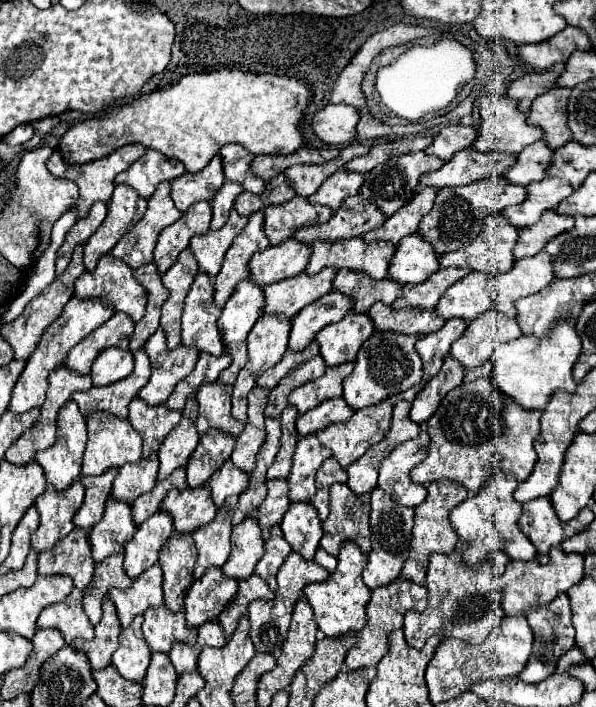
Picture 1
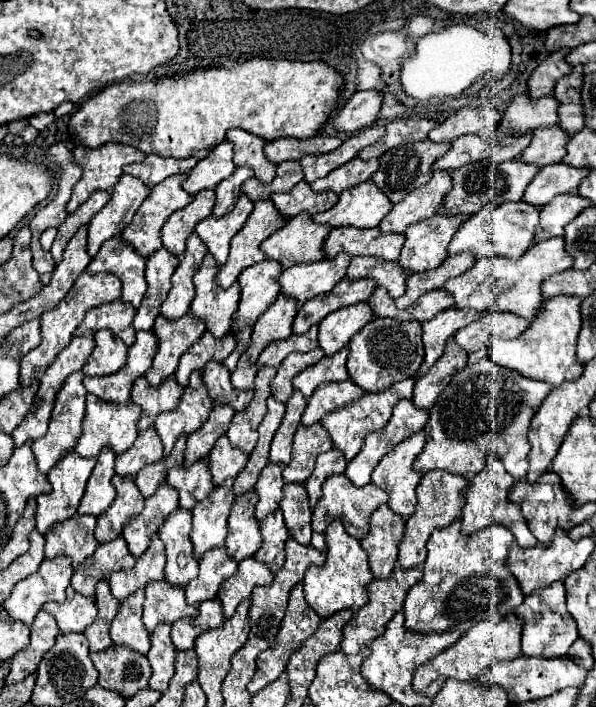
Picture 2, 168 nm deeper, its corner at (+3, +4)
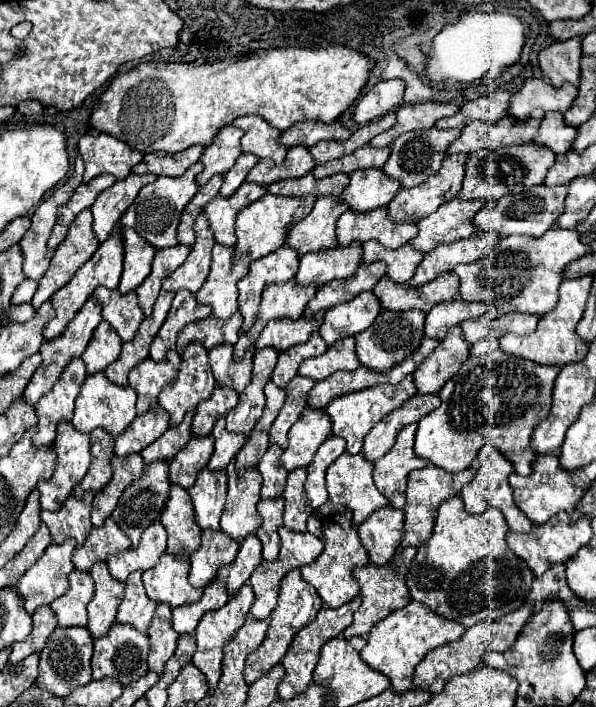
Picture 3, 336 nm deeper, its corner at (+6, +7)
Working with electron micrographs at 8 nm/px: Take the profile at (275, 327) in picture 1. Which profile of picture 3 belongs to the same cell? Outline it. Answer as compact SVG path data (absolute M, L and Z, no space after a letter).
M288 280L284 284L268 284L262 294L262 302L256 314L256 322L250 330L240 334L240 340L234 344L234 358L242 360L242 354L256 340L262 328L276 318L300 318L306 304L314 298L316 286L298 286L298 282Z

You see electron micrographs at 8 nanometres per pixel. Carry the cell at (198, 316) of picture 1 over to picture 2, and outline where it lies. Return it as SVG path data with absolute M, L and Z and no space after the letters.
M205 255L201 269L193 277L195 299L191 303L189 313L205 321L207 331L211 331L215 337L223 337L231 329L233 309L237 309L239 301L239 285L233 283L231 289L219 289L215 285L215 273L215 259Z

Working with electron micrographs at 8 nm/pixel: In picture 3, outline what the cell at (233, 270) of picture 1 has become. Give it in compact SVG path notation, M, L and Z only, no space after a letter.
M266 194L250 206L242 208L236 218L236 258L250 254L252 260L262 258L286 244L286 234L296 222L305 218L312 210L316 196L274 196Z

